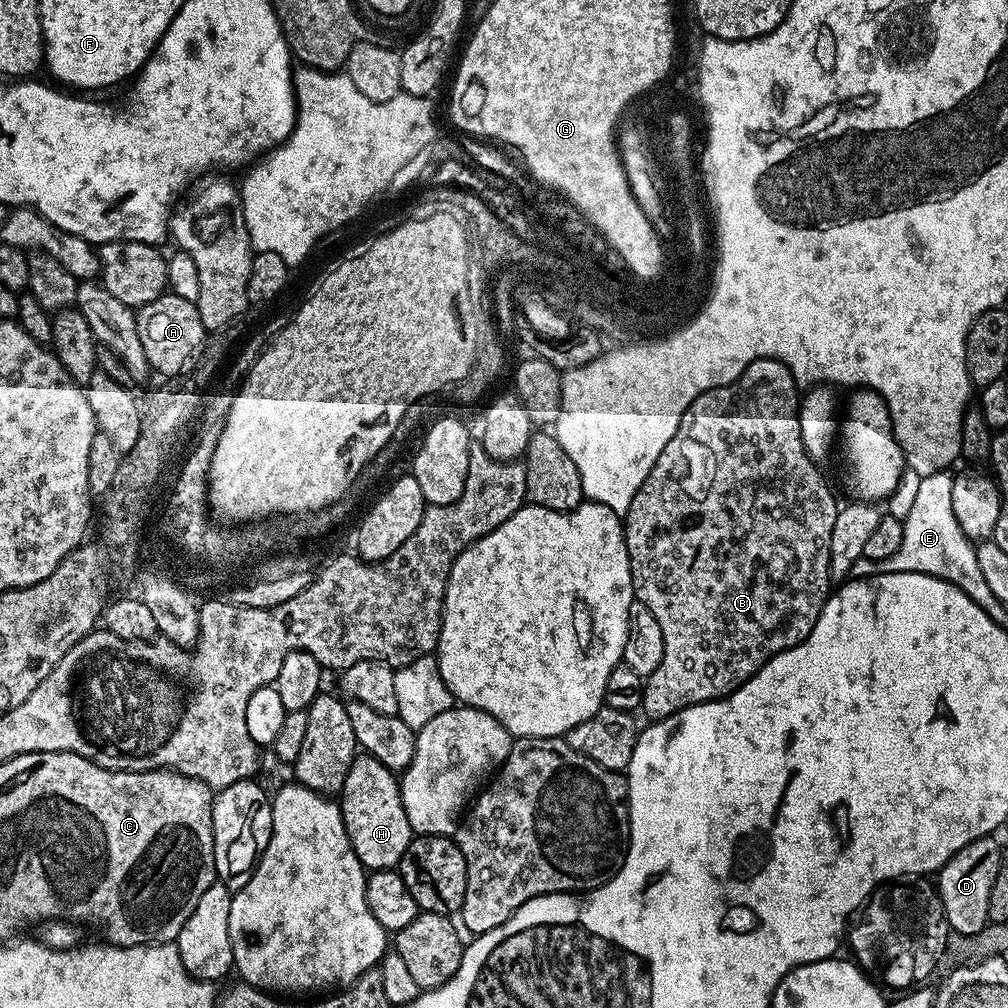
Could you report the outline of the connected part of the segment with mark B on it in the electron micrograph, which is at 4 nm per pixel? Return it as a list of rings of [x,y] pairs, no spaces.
[[[755,360],[754,362],[750,362],[748,369],[744,371],[737,380],[729,384],[723,384],[717,388],[706,390],[701,396],[694,398],[694,402],[690,402],[686,414],[682,414],[682,422],[678,422],[676,436],[670,438],[670,442],[666,442],[666,450],[662,450],[662,454],[658,454],[658,462],[654,462],[654,466],[650,470],[646,482],[642,482],[642,486],[634,494],[634,502],[630,502],[627,512],[623,513],[622,516],[624,541],[626,542],[626,550],[628,551],[630,574],[632,575],[632,591],[635,599],[640,600],[642,606],[646,606],[646,610],[650,610],[650,614],[654,614],[654,619],[657,620],[658,626],[662,626],[664,657],[662,658],[662,662],[658,662],[658,670],[654,670],[654,674],[650,674],[646,677],[644,682],[642,712],[645,712],[645,714],[649,716],[647,718],[649,721],[655,722],[662,718],[666,718],[670,714],[674,714],[686,706],[694,706],[695,704],[706,702],[707,700],[720,700],[723,696],[729,696],[734,690],[738,690],[742,687],[751,676],[754,676],[756,671],[758,671],[769,658],[776,656],[780,652],[786,651],[787,648],[798,646],[802,640],[812,633],[820,617],[820,611],[824,608],[824,602],[830,595],[830,579],[828,574],[830,570],[830,534],[833,533],[834,520],[838,509],[836,496],[832,493],[832,488],[828,485],[827,478],[820,473],[820,468],[821,465],[809,456],[806,446],[802,442],[798,385],[794,377],[792,377],[791,370],[782,362],[778,362],[777,360]]]

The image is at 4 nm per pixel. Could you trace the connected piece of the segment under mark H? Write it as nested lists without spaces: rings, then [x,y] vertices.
[[[358,754],[350,766],[350,774],[346,774],[344,788],[338,794],[340,813],[346,826],[346,834],[352,843],[354,854],[358,854],[360,863],[368,870],[392,870],[400,863],[400,859],[406,854],[414,833],[410,822],[406,818],[406,810],[402,806],[400,797],[400,781],[378,758],[367,754]]]

